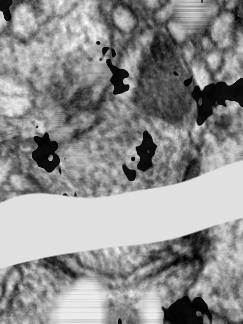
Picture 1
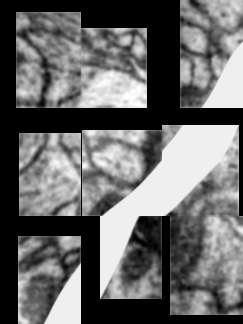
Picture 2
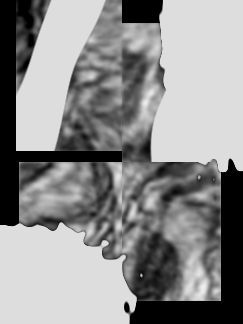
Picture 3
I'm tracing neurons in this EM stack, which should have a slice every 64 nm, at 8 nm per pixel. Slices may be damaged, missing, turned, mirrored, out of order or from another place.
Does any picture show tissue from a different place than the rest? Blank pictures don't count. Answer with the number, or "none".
2

